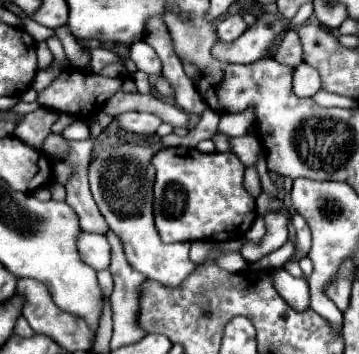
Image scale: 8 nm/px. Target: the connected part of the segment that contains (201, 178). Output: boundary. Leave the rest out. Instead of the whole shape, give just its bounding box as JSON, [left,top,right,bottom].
[152,147,256,243]

